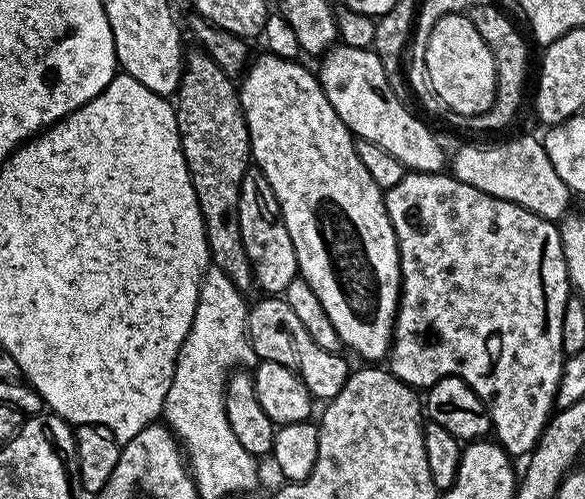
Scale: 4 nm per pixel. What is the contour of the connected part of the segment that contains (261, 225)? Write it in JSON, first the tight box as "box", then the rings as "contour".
{"box":[239,168,299,296],"contour":[[[259,168],[245,171],[241,181],[239,196],[239,228],[243,236],[243,248],[249,257],[253,269],[253,281],[258,287],[262,286],[264,293],[269,296],[284,295],[287,284],[299,276],[295,244],[291,244],[291,232],[287,232],[287,224],[281,215],[279,200],[267,184],[267,176]]]}

